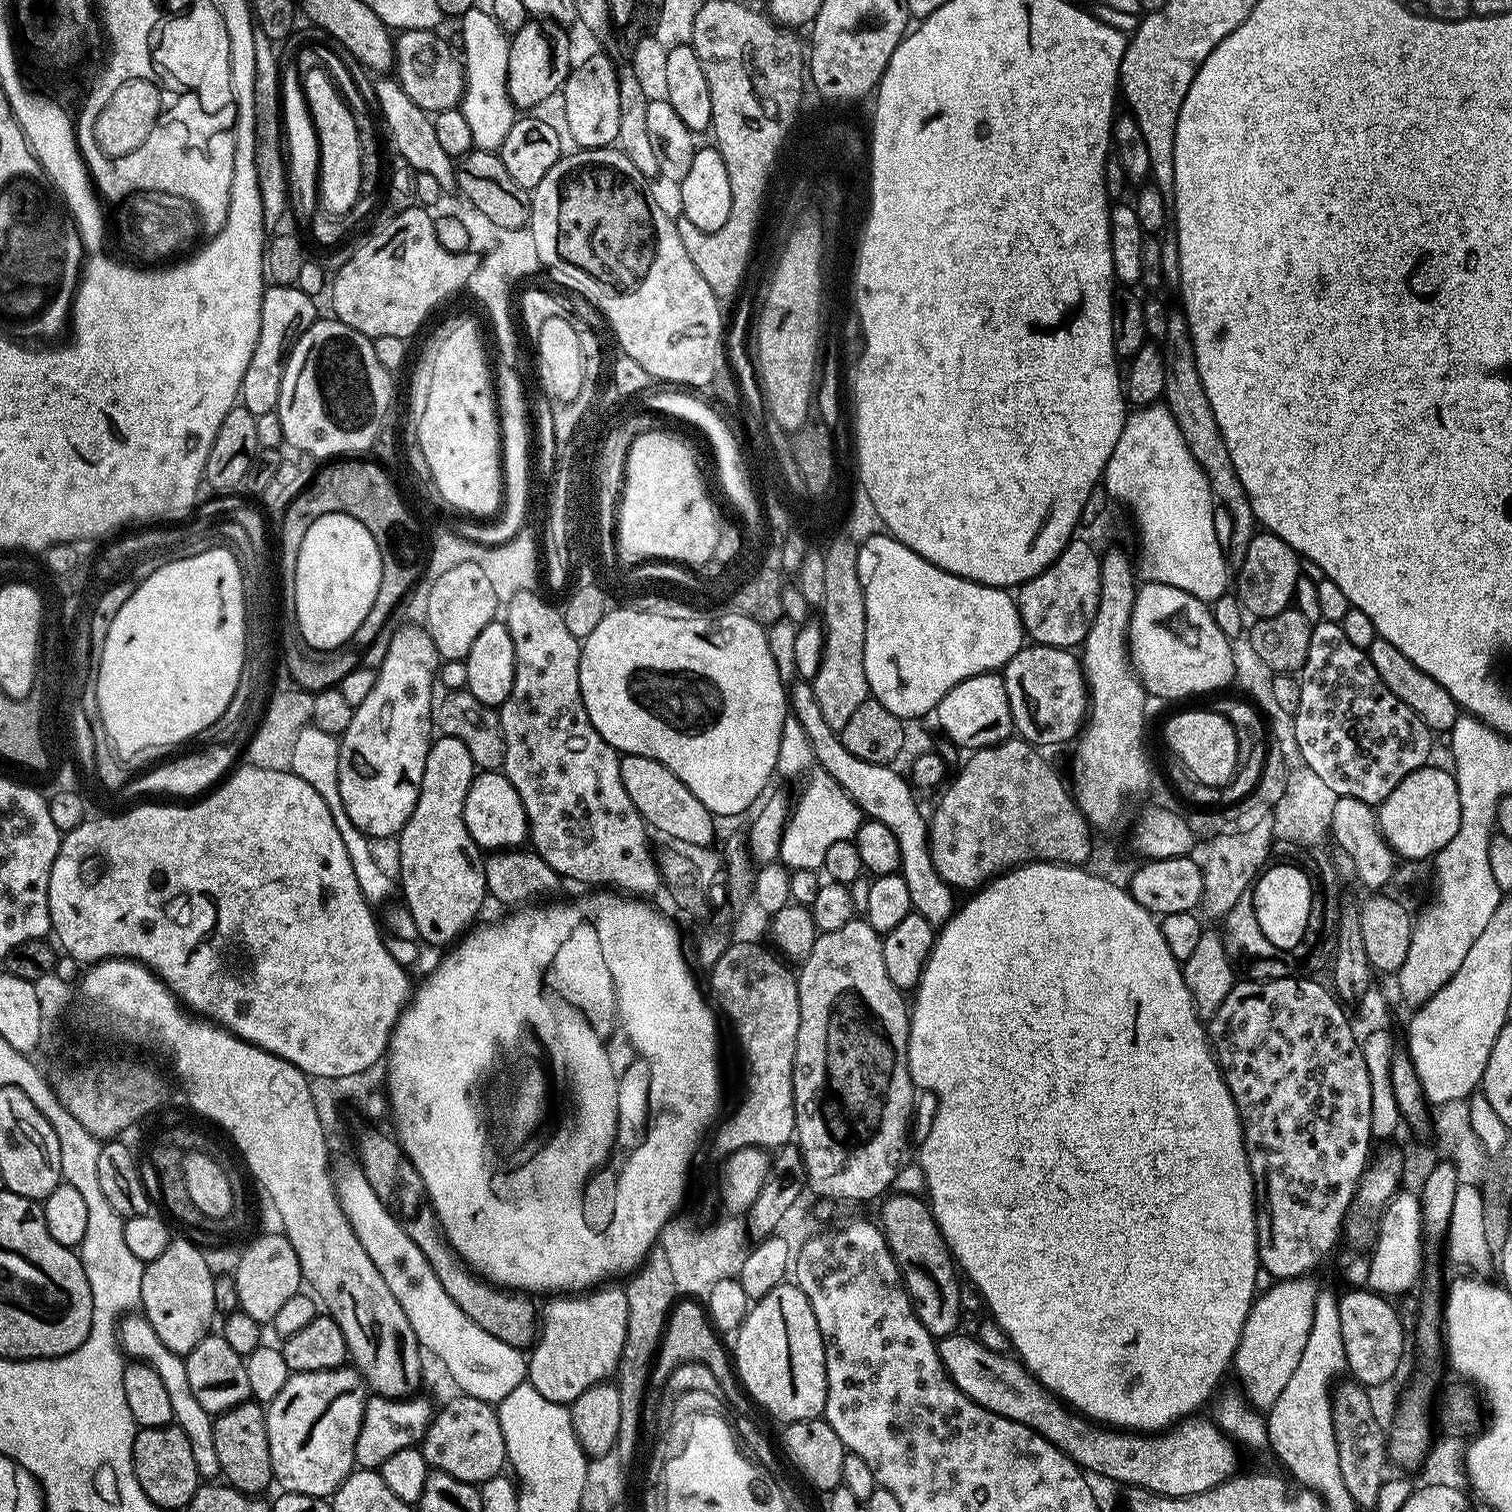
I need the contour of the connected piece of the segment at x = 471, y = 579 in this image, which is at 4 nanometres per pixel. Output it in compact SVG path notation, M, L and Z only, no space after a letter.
M461 561L451 567L432 584L424 624L434 642L436 653L441 661L465 660L470 654L470 646L474 646L474 638L482 634L482 630L491 620L497 619L498 584L491 580L490 572L482 570L478 564L470 561Z

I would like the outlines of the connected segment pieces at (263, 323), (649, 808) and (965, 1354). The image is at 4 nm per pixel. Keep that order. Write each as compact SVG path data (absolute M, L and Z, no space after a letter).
M272 284L265 287L260 307L258 342L254 346L254 354L250 354L250 366L246 366L238 397L239 403L246 410L250 410L250 414L264 418L275 413L278 398L282 394L284 364L298 337L317 320L316 303L317 301L307 296L301 288L290 284Z
M620 756L620 773L622 774L622 786L626 786L626 794L630 794L630 802L640 811L640 817L649 829L661 832L672 840L680 840L681 845L692 844L702 849L709 847L712 839L717 839L716 819L712 812L678 777L662 762L654 758L642 758L641 756Z
M953 1334L950 1336L941 1336L938 1340L940 1350L940 1361L946 1370L946 1374L954 1382L954 1386L958 1386L958 1390L962 1390L962 1394L966 1394L974 1402L978 1402L978 1406L982 1406L986 1410L990 1410L994 1414L1002 1414L1002 1418L1010 1418L1014 1422L1022 1422L1022 1426L1026 1426L1030 1430L1034 1430L1038 1434L1042 1434L1042 1438L1046 1438L1054 1446L1058 1446L1058 1450L1062 1450L1072 1459L1081 1470L1087 1470L1089 1473L1097 1472L1100 1476L1105 1476L1108 1480L1117 1480L1123 1486L1131 1486L1133 1488L1147 1488L1148 1491L1156 1493L1157 1496L1193 1496L1194 1494L1202 1494L1209 1492L1214 1486L1218 1486L1224 1480L1237 1475L1236 1468L1236 1450L1237 1445L1211 1419L1196 1420L1200 1418L1189 1418L1180 1421L1179 1424L1159 1433L1159 1434L1141 1434L1139 1432L1130 1432L1127 1430L1117 1430L1107 1426L1101 1426L1086 1416L1081 1416L1079 1412L1068 1407L1060 1397L1055 1396L1049 1388L1042 1386L1042 1382L1038 1382L1038 1378L1029 1370L1026 1365L1021 1364L1015 1355L994 1354L994 1350L986 1350L986 1346L982 1346L975 1336L965 1336L963 1334Z

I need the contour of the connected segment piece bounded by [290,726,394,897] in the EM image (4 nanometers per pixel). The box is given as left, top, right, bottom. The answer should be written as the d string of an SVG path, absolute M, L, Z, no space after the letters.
M305 726L298 734L290 770L302 782L310 782L318 794L330 806L330 818L334 818L334 826L338 826L338 834L342 834L342 843L346 845L346 854L350 854L350 866L354 866L354 878L358 878L358 886L365 893L376 896L388 896L394 892L394 880L388 877L388 872L376 861L372 853L369 837L360 832L354 822L350 822L350 814L346 814L346 806L342 806L342 794L338 790L338 758L340 757L340 741L335 735L325 732L315 726Z

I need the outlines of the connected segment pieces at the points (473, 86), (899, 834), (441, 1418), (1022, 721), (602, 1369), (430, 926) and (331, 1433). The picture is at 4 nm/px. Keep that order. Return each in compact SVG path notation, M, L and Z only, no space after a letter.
M477 6L459 17L458 30L462 34L464 61L464 97L460 99L460 112L466 114L470 134L474 137L473 149L499 153L510 126L518 119L518 109L508 97L508 45L509 33L494 22L491 11Z
M797 679L795 683L796 685L793 688L791 685L788 692L790 712L802 726L807 749L809 746L813 756L820 763L817 764L819 771L834 778L834 782L838 782L838 786L842 786L842 790L848 792L848 797L856 803L867 819L882 822L882 826L893 832L900 851L899 874L902 878L906 878L906 886L910 889L912 910L922 914L922 918L926 918L926 922L930 922L933 926L947 924L958 907L958 900L952 897L954 895L952 885L940 877L932 861L928 845L929 821L920 813L920 808L916 805L917 793L910 780L907 780L909 777L905 773L896 771L891 764L862 762L862 758L854 758L854 754L850 754L846 746L842 746L840 733L835 732L826 723L826 718L818 706L818 698L814 698L811 683L802 679Z
M456 1394L456 1397L437 1411L424 1431L422 1451L429 1469L445 1472L467 1484L482 1485L505 1471L508 1455L498 1426L495 1407L473 1396Z
M1033 643L1010 658L1002 675L1012 711L1013 729L1029 744L1064 744L1079 737L1090 705L1084 669L1075 651Z
M600 1286L583 1294L556 1294L545 1299L548 1301L545 1302L544 1308L542 1304L538 1335L535 1337L534 1347L526 1356L527 1383L532 1384L534 1390L542 1394L542 1398L550 1398L550 1402L565 1406L571 1405L583 1392L590 1390L590 1386L605 1383L617 1371L623 1339L626 1338L627 1298L623 1287L608 1287L612 1286Z
M437 735L426 754L426 770L414 814L410 814L398 837L398 888L404 891L402 903L410 910L410 918L414 918L417 937L436 948L455 945L477 923L476 915L488 896L485 857L470 838L464 821L466 794L473 775L474 765L465 744L458 742L458 738Z
M355 1366L291 1373L282 1390L266 1404L272 1474L284 1492L328 1498L340 1489L340 1483L353 1472L356 1464L354 1446L358 1442L358 1430L362 1430L362 1414L369 1395L366 1381Z

